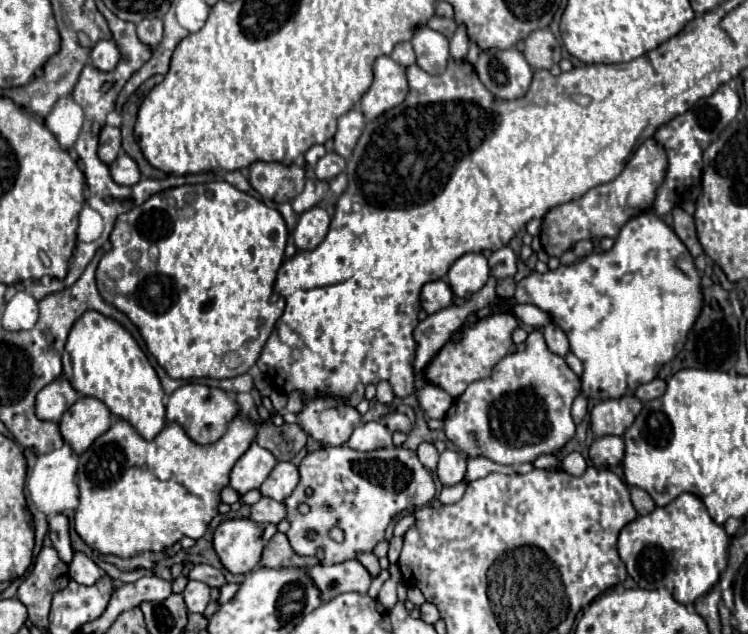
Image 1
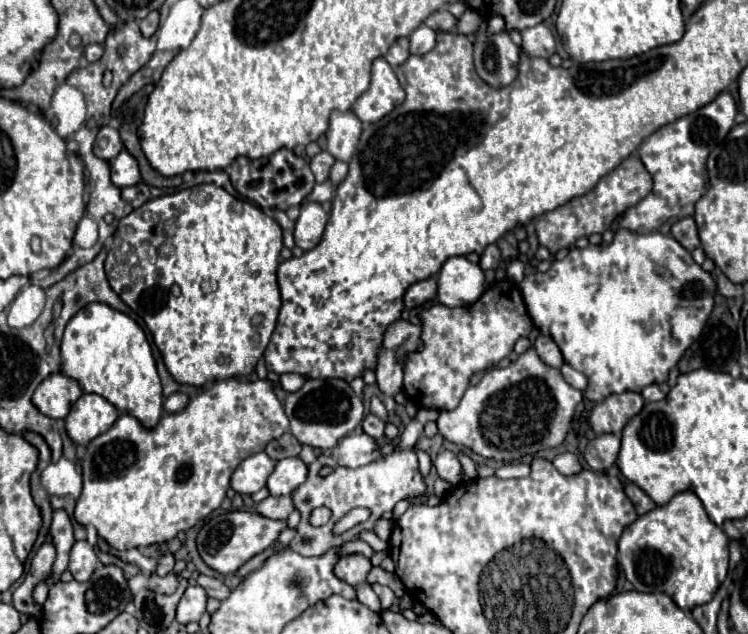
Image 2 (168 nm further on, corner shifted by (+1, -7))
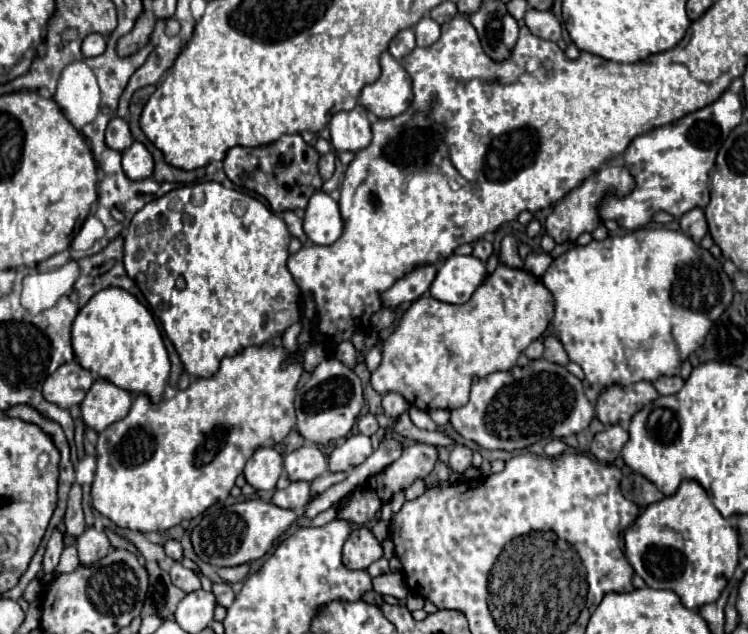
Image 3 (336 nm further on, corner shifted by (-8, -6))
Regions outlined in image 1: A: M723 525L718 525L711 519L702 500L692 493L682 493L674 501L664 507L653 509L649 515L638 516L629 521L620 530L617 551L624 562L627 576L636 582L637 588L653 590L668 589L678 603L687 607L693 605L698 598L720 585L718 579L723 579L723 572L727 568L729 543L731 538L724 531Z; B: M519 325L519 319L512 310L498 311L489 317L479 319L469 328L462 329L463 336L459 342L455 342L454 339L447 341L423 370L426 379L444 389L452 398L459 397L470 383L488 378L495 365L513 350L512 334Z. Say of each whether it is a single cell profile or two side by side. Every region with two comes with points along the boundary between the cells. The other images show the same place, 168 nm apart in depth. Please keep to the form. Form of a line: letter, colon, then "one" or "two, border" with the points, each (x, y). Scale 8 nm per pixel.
A: one
B: one

